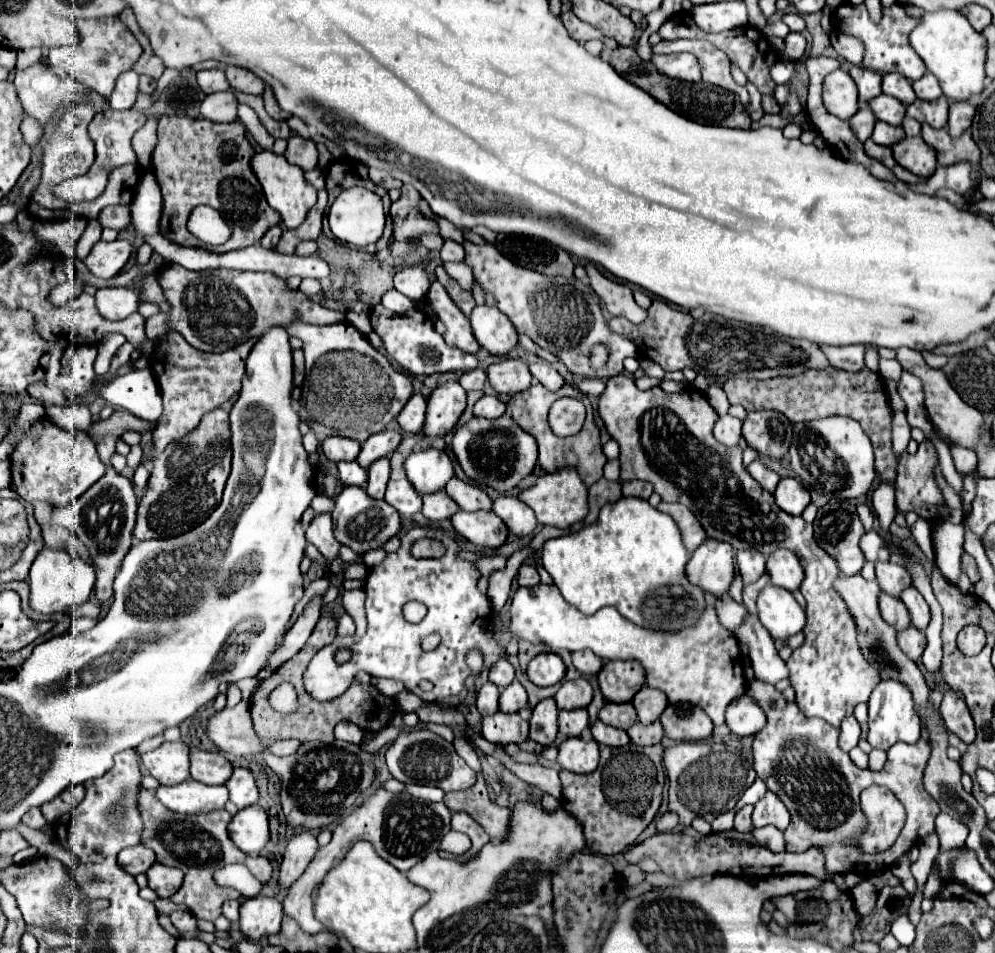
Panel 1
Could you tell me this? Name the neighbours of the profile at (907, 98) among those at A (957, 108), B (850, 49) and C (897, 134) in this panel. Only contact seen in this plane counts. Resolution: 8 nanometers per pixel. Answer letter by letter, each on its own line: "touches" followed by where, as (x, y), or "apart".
A: apart
B: apart
C: apart

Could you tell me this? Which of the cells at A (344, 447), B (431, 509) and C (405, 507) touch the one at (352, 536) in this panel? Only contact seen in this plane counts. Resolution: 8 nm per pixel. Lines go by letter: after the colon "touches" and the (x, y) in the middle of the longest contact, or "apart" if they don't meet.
A: apart
B: apart
C: touches (394, 508)

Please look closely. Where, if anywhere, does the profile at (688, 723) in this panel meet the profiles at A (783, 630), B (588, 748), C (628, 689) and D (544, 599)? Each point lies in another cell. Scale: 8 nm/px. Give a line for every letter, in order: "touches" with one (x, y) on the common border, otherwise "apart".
A: apart
B: apart
C: apart
D: touches (696, 706)

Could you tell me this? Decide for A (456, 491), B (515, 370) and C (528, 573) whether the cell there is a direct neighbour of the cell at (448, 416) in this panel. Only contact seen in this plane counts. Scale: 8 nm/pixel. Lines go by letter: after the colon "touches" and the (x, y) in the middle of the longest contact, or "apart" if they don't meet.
A: apart
B: apart
C: apart

